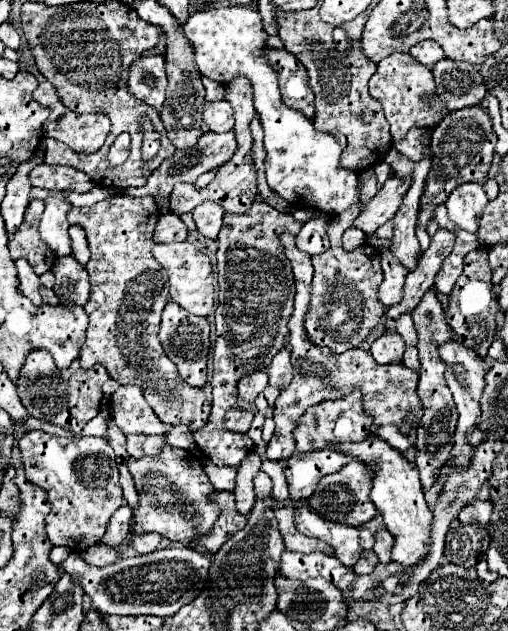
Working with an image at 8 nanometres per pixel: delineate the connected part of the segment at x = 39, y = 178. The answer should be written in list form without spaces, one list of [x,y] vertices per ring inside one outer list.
[[[40,164],[30,172],[32,186],[46,190],[72,190],[72,192],[90,192],[94,182],[80,170],[70,166],[48,166]]]

